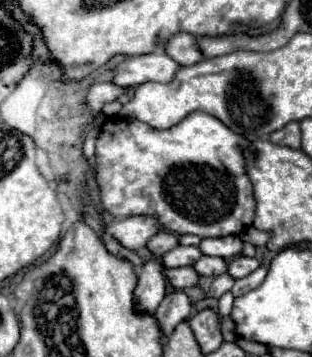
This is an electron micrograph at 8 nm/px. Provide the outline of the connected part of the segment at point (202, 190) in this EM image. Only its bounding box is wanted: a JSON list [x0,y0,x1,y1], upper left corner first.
[95,111,255,237]

